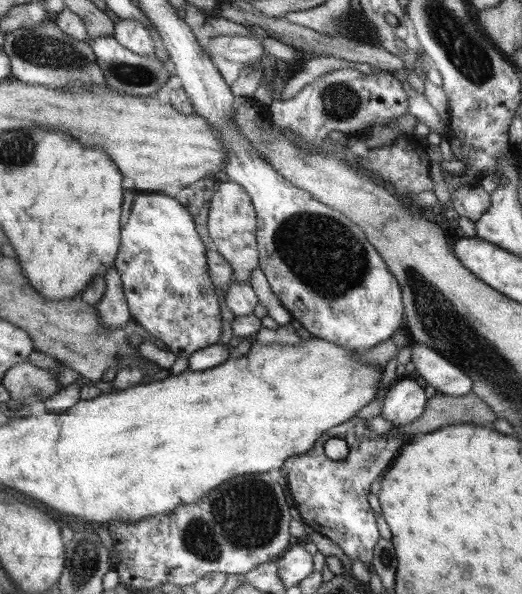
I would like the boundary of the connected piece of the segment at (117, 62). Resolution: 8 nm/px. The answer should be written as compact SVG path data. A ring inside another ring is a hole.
M113 36L95 37L89 42L89 45L95 52L97 64L103 70L106 85L121 93L137 97L153 96L161 89L161 86L169 81L173 74L170 66L163 60L159 60L157 56L135 54L135 52L123 47Z

